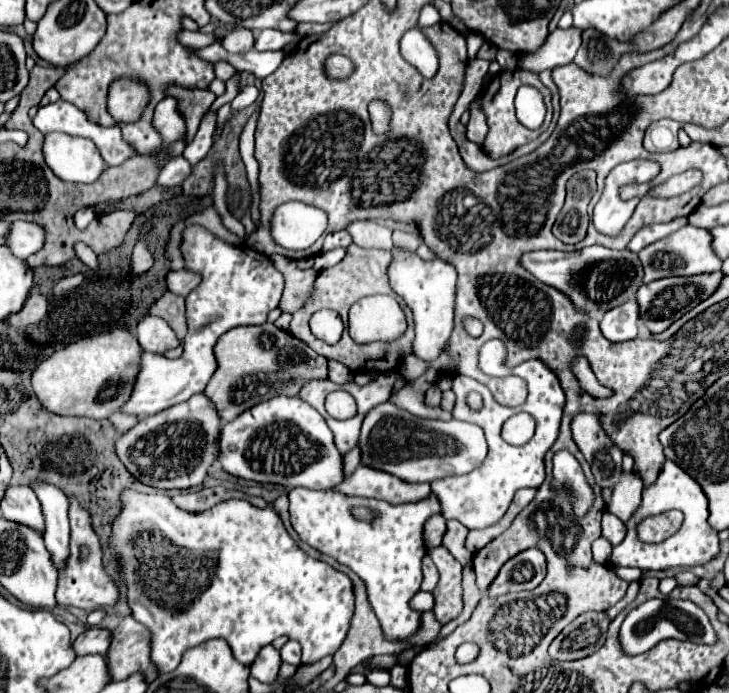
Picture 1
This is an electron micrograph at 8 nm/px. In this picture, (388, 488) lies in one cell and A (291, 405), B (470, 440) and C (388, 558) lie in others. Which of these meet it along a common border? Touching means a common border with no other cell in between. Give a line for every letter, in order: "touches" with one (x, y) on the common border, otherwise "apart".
A: touches (340, 483)
B: touches (395, 474)
C: touches (382, 499)

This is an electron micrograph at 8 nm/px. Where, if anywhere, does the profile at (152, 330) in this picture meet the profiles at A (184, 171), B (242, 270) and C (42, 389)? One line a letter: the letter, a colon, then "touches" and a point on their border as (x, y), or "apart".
A: apart
B: touches (153, 352)
C: touches (138, 341)

